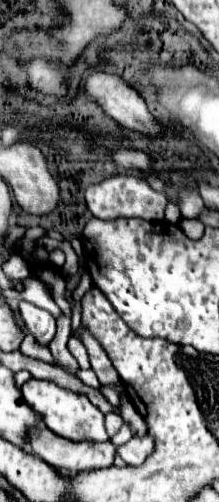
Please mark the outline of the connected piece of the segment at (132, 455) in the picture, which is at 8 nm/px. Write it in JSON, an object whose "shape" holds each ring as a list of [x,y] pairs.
{"shape":[[[134,436],[134,440],[130,440],[130,442],[126,442],[124,446],[118,448],[118,454],[122,456],[122,460],[126,464],[140,466],[146,460],[146,456],[150,454],[152,448],[154,448],[154,438],[150,440],[150,436],[142,436],[142,438]]]}

